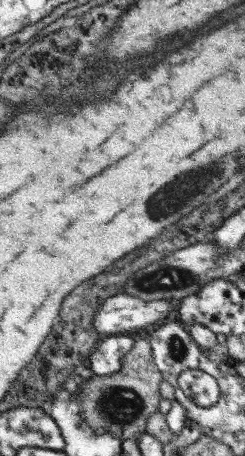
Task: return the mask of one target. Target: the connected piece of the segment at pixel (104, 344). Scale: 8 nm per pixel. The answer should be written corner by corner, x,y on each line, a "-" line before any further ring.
122,334
104,336
100,342
99,349
91,354
89,367
92,369
93,374
99,376
113,376
113,374
117,374
122,368
125,355
133,348
136,338
137,336
130,338

